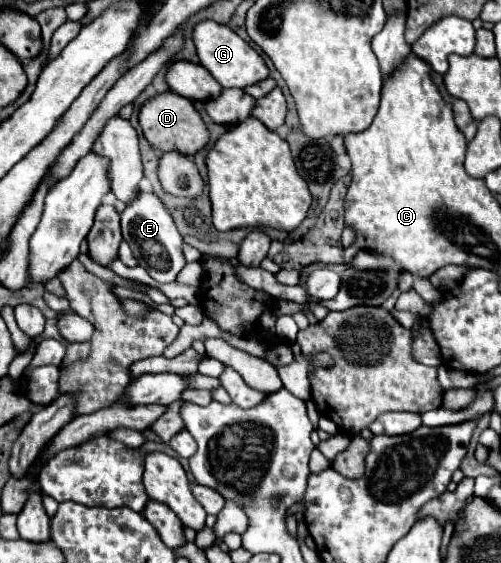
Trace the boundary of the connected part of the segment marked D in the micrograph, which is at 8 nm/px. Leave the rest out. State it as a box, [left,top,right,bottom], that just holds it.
[139,92,209,156]

